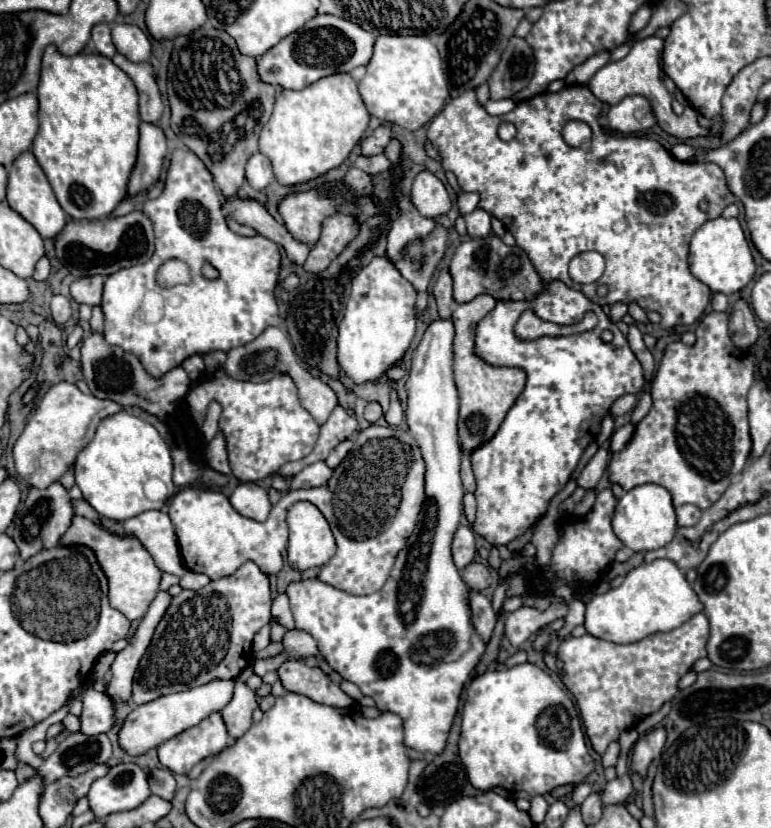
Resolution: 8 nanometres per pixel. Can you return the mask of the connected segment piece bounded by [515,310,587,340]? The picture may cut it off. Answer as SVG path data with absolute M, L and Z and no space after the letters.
M525 310L515 326L517 336L523 340L535 340L541 336L567 336L567 334L577 334L585 330L587 330L587 322L577 322L569 326L553 324L553 322L545 322L539 316L535 316L533 310Z

